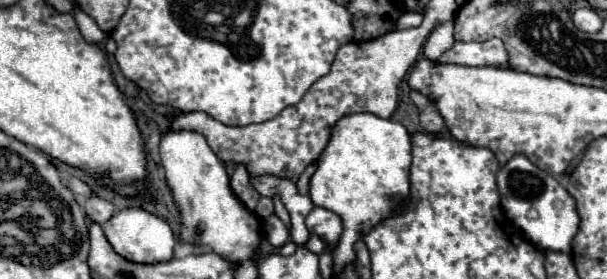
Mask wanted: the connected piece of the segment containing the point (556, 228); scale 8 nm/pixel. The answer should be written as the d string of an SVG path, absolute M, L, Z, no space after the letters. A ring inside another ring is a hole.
M514 155L510 163L498 171L498 189L506 217L522 229L526 239L542 251L572 251L572 239L580 227L574 197L546 171L532 165L524 155Z

